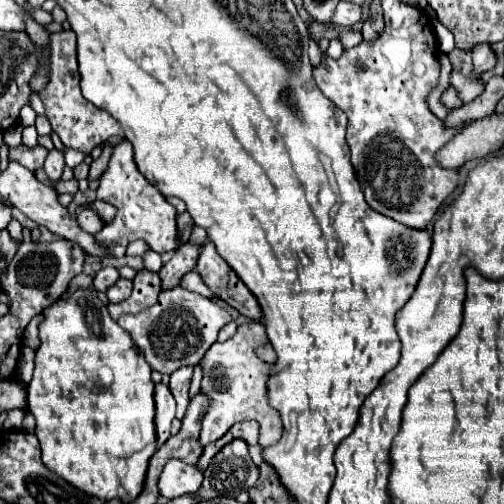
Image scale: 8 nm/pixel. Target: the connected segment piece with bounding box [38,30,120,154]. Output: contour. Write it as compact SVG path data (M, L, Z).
M62 30L50 34L50 82L46 88L38 92L46 106L46 116L52 124L52 130L60 136L66 148L80 150L84 154L92 154L92 150L108 140L110 136L120 134L120 124L106 112L96 108L82 96L80 90L80 74L76 64L76 36L72 30Z

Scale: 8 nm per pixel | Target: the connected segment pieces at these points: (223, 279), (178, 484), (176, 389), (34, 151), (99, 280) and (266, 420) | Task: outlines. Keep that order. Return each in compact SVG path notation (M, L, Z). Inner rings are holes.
M212 242L202 246L196 272L202 276L204 284L240 314L248 316L250 320L262 320L262 308L256 296L244 286L244 282L234 274L228 262L216 252Z
M172 458L172 460L168 460L168 464L162 470L162 476L158 480L158 488L160 488L162 496L172 500L182 494L196 492L202 484L202 478L204 476L202 476L200 468L180 462L178 458Z
M180 366L178 370L172 372L170 376L170 390L176 398L176 418L182 420L184 414L186 414L186 408L188 408L188 402L190 402L190 396L188 396L188 390L190 390L190 380L192 380L192 372L194 368L192 366Z
M22 144L22 146L16 146L16 148L10 148L10 160L20 162L22 166L26 166L32 172L36 172L38 168L42 168L46 156L48 156L48 150L44 146L28 148L28 146Z
M102 268L96 276L94 276L94 288L98 290L98 292L106 292L116 280L120 278L120 274L118 274L118 270L116 268Z
M248 322L238 326L236 334L226 342L214 342L202 358L204 378L202 390L210 396L210 410L204 414L200 444L206 446L228 432L228 428L242 420L256 420L260 424L260 444L272 446L282 438L280 412L268 402L268 376L270 366L256 356L256 348L268 342L266 326L262 322Z

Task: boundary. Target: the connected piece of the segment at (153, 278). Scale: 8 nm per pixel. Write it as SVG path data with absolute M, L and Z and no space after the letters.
M140 270L134 278L134 292L128 298L128 302L122 304L108 304L110 316L114 320L120 318L120 314L136 314L148 306L152 306L158 298L162 290L162 280L158 276L158 272L150 272L150 270Z

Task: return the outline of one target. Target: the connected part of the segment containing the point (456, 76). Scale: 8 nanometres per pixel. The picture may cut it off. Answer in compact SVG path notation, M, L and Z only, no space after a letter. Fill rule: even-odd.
M452 70L452 86L458 90L458 96L460 96L460 100L464 100L464 102L472 102L472 100L474 100L476 96L480 96L480 92L482 92L482 86L466 80L466 78L464 78L460 72L456 72L456 70Z

